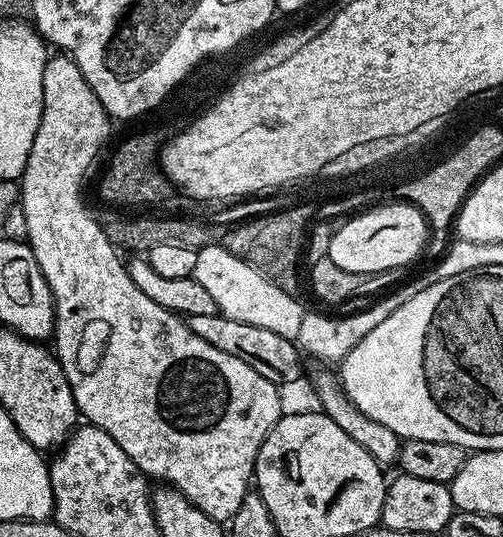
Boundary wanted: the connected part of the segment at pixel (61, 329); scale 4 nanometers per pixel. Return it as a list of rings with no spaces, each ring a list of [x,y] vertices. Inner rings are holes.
[[[56,53],[45,62],[42,73],[42,93],[44,94],[44,108],[42,109],[42,121],[38,125],[38,133],[34,133],[34,145],[30,145],[30,157],[26,161],[24,174],[20,176],[20,202],[18,206],[26,213],[26,229],[28,230],[27,244],[31,247],[34,257],[38,261],[38,269],[42,269],[42,277],[46,277],[46,285],[50,285],[52,294],[52,304],[56,310],[56,330],[54,332],[54,354],[60,360],[62,369],[66,373],[66,381],[70,381],[70,389],[74,393],[77,412],[84,415],[89,424],[114,437],[134,461],[134,465],[149,480],[159,481],[161,484],[173,487],[180,491],[187,499],[206,517],[230,521],[234,513],[238,513],[238,505],[247,497],[250,488],[254,483],[254,472],[256,469],[256,458],[260,452],[262,441],[270,433],[270,429],[280,420],[282,408],[280,408],[280,395],[277,384],[266,381],[262,373],[257,373],[255,369],[250,369],[246,361],[238,361],[238,357],[230,357],[230,353],[222,353],[222,349],[214,349],[214,345],[206,345],[198,333],[194,333],[188,328],[187,322],[181,316],[172,311],[162,309],[155,301],[150,301],[134,281],[130,281],[130,273],[122,258],[121,252],[106,237],[102,223],[99,223],[94,216],[88,212],[88,207],[84,204],[84,199],[80,196],[80,190],[84,187],[84,178],[88,175],[88,170],[92,167],[92,162],[96,159],[96,154],[100,151],[100,146],[108,139],[108,123],[110,116],[102,109],[102,105],[94,97],[94,89],[82,77],[78,65],[74,60],[63,53]]]

